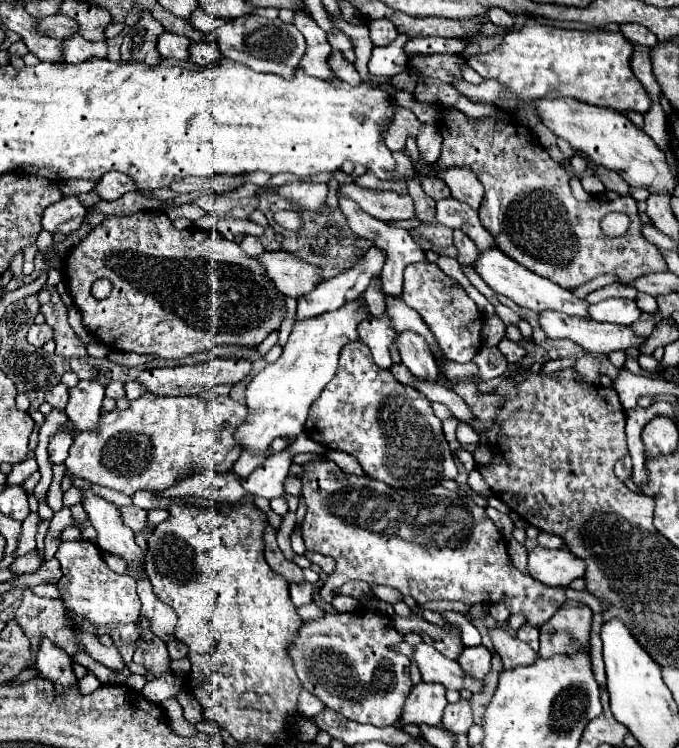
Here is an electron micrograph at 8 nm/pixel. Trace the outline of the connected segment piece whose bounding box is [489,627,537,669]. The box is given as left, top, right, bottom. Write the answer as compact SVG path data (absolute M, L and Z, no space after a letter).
M491 627L489 637L493 643L493 649L501 655L505 669L513 669L517 665L529 665L537 659L537 653L527 643L519 641L515 635L507 633L503 627Z

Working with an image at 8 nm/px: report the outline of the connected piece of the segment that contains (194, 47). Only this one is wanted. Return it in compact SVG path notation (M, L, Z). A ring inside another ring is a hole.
M191 43L189 61L199 67L213 67L219 61L219 53L211 43Z

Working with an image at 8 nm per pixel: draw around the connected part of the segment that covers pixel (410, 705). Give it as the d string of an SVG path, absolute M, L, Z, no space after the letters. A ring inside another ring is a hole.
M419 683L413 685L403 711L399 715L401 725L435 725L439 727L443 709L447 705L445 687L437 683Z

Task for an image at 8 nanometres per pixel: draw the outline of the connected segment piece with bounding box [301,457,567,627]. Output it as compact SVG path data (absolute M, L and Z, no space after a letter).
M319 457L319 459L313 459L309 463L303 465L303 475L301 475L301 483L303 483L303 497L305 497L305 503L307 503L307 515L303 519L303 525L301 525L301 533L303 533L303 541L307 545L307 549L311 551L317 551L317 553L323 553L323 555L329 555L335 559L335 571L327 577L327 583L323 585L323 589L320 590L320 595L323 595L323 599L329 603L333 600L333 591L337 587L341 587L343 583L347 581L353 581L353 579L359 579L359 581L367 581L369 585L389 585L389 587L395 587L399 589L403 595L411 595L417 605L423 605L427 601L433 601L433 599L447 599L447 601L463 601L463 603L497 603L497 601L505 601L511 605L511 613L517 613L521 611L525 617L527 617L527 623L531 625L537 625L541 627L547 619L551 619L551 615L563 605L563 601L567 599L565 597L565 589L561 587L547 587L539 581L535 581L533 577L529 575L523 575L521 571L517 571L507 555L507 545L505 545L505 539L503 535L497 531L497 527L493 525L493 521L487 517L485 509L475 505L471 499L467 499L465 493L455 493L455 491L447 491L445 487L437 485L437 487L431 487L431 489L423 489L421 493L417 489L393 489L389 485L385 485L383 481L375 481L375 479L369 479L367 475L365 477L357 477L357 475L347 475L343 473L333 461L325 459L325 457Z

